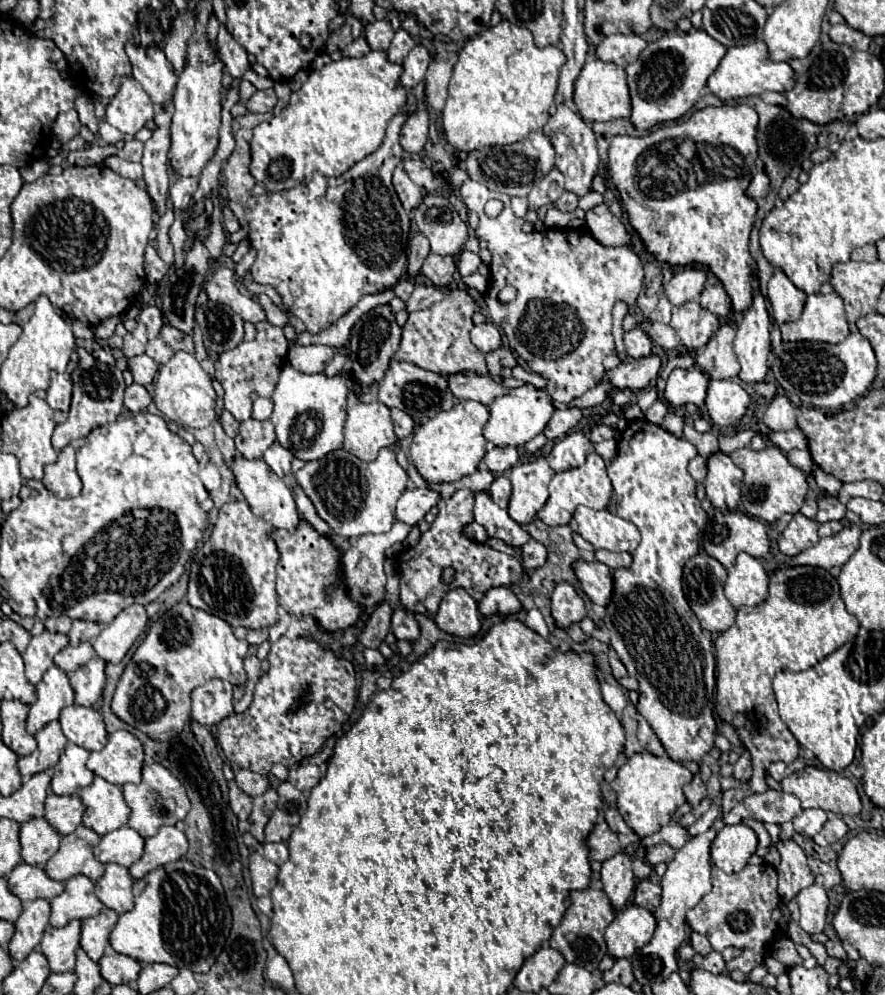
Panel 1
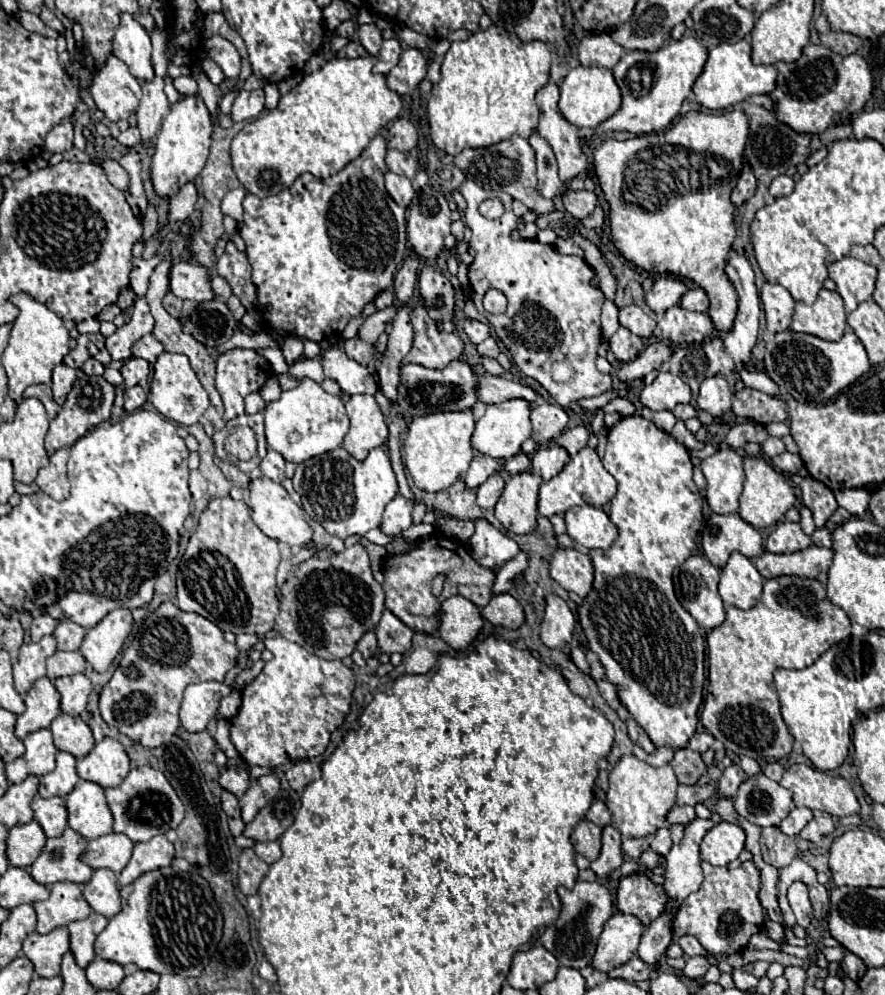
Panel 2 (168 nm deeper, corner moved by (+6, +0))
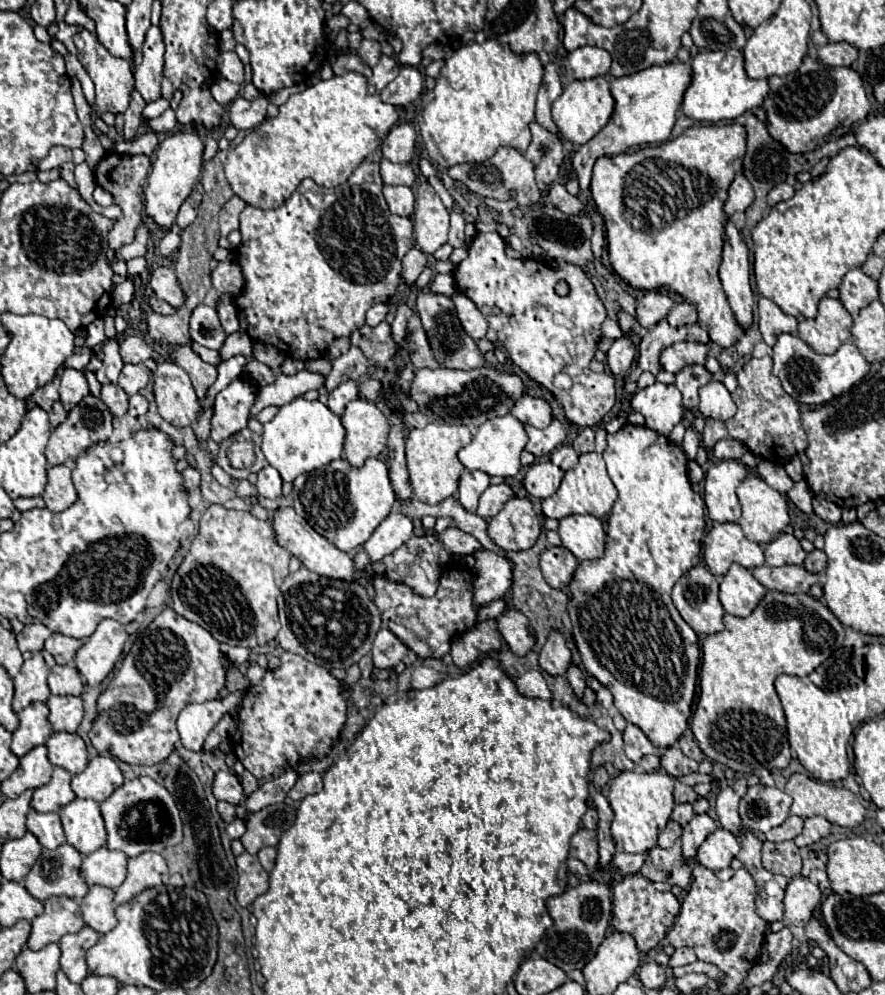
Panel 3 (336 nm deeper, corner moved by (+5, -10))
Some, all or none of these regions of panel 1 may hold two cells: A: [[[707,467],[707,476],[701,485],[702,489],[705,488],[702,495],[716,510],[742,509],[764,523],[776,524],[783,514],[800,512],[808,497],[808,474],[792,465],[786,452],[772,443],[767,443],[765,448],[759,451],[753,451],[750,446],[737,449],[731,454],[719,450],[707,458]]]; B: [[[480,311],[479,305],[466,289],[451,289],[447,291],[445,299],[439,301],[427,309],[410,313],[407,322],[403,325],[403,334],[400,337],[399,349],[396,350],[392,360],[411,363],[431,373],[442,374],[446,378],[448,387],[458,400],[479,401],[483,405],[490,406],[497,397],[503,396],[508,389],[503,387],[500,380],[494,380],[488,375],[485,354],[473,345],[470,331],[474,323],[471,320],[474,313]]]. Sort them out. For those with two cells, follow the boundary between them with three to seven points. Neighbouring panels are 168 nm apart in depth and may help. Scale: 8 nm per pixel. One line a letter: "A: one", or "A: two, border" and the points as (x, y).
A: two, border (730, 454), (731, 460), (743, 473), (741, 508)
B: two, border (442, 374), (454, 372), (487, 374)

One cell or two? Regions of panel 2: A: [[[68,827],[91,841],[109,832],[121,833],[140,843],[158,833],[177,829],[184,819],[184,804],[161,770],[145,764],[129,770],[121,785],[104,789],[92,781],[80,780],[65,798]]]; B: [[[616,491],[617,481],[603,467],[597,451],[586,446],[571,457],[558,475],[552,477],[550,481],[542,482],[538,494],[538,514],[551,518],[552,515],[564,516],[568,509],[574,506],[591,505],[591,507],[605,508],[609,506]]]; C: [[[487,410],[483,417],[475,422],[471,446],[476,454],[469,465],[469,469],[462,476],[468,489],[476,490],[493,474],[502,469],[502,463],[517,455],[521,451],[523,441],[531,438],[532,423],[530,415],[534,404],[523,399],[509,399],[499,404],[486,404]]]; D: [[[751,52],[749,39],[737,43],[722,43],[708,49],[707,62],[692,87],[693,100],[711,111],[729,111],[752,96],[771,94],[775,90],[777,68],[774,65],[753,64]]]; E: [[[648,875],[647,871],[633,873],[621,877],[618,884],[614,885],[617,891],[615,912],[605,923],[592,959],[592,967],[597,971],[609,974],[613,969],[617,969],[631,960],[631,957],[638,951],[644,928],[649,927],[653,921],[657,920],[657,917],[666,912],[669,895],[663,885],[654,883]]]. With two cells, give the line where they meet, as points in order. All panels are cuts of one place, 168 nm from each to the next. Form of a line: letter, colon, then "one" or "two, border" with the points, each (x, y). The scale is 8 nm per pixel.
A: two, border (104, 789), (106, 803), (112, 815), (112, 831)
B: one
C: two, border (476, 453), (488, 454), (501, 461)
D: one
E: two, border (615, 911), (632, 914), (644, 927)

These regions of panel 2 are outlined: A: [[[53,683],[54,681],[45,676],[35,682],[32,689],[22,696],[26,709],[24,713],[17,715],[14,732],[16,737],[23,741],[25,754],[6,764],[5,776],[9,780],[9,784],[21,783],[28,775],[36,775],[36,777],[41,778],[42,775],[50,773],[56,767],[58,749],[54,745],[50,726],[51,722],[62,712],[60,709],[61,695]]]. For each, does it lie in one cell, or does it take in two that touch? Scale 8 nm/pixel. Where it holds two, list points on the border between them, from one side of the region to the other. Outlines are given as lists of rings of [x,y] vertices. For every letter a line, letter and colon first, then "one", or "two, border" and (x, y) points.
A: two, border (49, 728), (39, 728), (22, 740)

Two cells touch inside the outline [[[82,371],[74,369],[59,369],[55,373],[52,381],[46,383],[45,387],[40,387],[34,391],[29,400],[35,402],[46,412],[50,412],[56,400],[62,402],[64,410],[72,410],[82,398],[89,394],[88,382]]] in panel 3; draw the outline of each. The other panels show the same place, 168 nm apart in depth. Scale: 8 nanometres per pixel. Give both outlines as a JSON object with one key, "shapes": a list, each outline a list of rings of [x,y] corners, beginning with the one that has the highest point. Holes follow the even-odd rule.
{"shapes":[[[[65,368],[61,373],[61,383],[59,383],[59,401],[62,402],[64,410],[72,410],[82,398],[89,394],[88,382],[82,371]]],[[[63,369],[57,370],[52,381],[46,383],[45,387],[34,391],[34,394],[29,397],[29,400],[42,407],[47,413],[51,411],[53,403],[59,400],[58,387],[61,383],[61,373],[63,373]]]]}

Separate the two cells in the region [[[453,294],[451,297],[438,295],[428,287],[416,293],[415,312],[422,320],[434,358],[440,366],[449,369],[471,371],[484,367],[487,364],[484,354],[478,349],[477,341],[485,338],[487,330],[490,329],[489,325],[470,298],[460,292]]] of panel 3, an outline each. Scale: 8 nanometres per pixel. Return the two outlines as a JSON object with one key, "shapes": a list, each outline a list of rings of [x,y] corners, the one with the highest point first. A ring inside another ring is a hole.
{"shapes":[[[[427,287],[418,290],[415,298],[415,312],[422,320],[422,326],[426,330],[430,348],[432,348],[434,358],[440,366],[471,371],[487,365],[484,354],[478,349],[477,342],[473,341],[464,331],[451,297],[433,293]]],[[[454,292],[451,299],[454,301],[458,318],[460,318],[461,325],[470,338],[477,342],[485,338],[489,325],[480,313],[476,304],[468,298],[464,293]]]]}

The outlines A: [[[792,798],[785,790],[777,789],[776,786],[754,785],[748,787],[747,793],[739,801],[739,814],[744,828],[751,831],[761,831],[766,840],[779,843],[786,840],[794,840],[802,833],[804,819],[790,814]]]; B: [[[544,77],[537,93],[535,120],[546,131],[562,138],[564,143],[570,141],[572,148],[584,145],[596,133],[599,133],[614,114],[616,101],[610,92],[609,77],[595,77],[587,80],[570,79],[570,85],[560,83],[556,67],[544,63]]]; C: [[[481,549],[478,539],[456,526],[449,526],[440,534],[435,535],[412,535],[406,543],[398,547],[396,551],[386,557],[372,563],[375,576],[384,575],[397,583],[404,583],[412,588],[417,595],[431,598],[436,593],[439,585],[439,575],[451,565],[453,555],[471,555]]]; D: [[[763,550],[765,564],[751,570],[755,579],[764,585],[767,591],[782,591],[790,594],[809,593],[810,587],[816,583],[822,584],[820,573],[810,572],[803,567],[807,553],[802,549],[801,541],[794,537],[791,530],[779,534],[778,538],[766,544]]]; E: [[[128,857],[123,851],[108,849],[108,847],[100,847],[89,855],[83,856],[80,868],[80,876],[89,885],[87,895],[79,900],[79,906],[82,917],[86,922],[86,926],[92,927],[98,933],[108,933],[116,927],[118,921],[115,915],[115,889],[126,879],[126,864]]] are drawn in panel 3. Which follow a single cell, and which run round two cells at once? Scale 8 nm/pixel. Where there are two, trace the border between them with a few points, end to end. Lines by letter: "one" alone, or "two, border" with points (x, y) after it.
A: two, border (789, 813), (780, 824), (764, 833)
B: two, border (564, 83), (561, 93), (550, 107), (550, 115), (558, 129), (559, 135)
C: two, border (437, 534), (438, 542), (451, 556)
D: two, border (764, 564), (771, 566), (781, 566), (783, 564), (802, 565)
E: two, border (89, 886), (101, 884), (109, 886), (114, 890)

